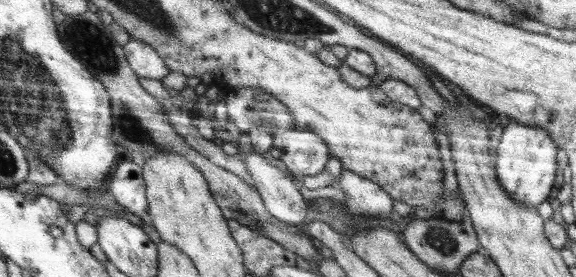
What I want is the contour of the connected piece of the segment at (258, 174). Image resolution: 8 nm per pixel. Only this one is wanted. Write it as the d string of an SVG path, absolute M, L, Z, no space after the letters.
M239 150L237 155L245 162L253 186L259 190L265 203L265 209L279 221L303 227L309 209L308 201L302 197L287 173L272 166L262 154L255 151L244 153Z

